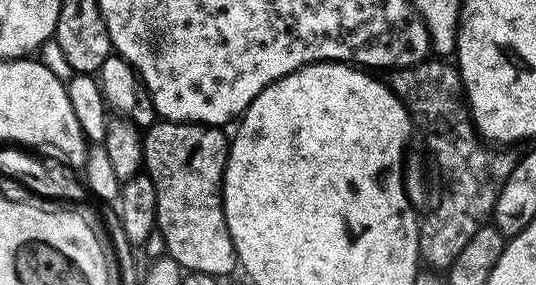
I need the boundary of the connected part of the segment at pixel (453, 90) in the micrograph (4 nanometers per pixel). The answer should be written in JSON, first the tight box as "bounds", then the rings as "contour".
{"bounds":[388,57,519,269],"contour":[[[430,57],[420,63],[414,63],[410,67],[395,67],[389,72],[390,79],[388,78],[388,86],[395,95],[398,96],[399,101],[406,107],[406,112],[410,115],[411,124],[422,134],[422,139],[426,142],[426,151],[430,154],[430,171],[434,174],[434,183],[438,186],[438,204],[431,209],[430,215],[422,215],[418,225],[418,246],[420,248],[420,255],[423,260],[426,259],[433,268],[436,269],[449,269],[454,264],[454,258],[460,253],[460,249],[464,249],[464,245],[468,245],[468,241],[472,241],[472,237],[484,224],[493,216],[494,206],[496,205],[496,197],[500,193],[500,189],[508,181],[508,177],[514,172],[514,167],[519,161],[517,154],[513,155],[512,152],[506,151],[510,149],[496,149],[500,151],[493,151],[493,146],[487,145],[480,138],[478,128],[474,126],[474,120],[470,117],[470,108],[464,98],[464,88],[462,85],[462,77],[458,73],[457,66],[453,62],[443,61],[438,57]]]}

